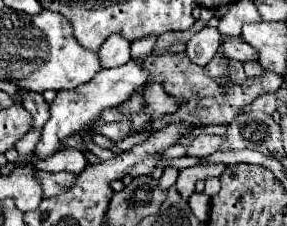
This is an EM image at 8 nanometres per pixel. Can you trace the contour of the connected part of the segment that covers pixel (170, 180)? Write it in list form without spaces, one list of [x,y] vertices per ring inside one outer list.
[[[167,168],[161,178],[158,180],[161,189],[167,190],[175,185],[179,175],[179,170],[175,168]]]

